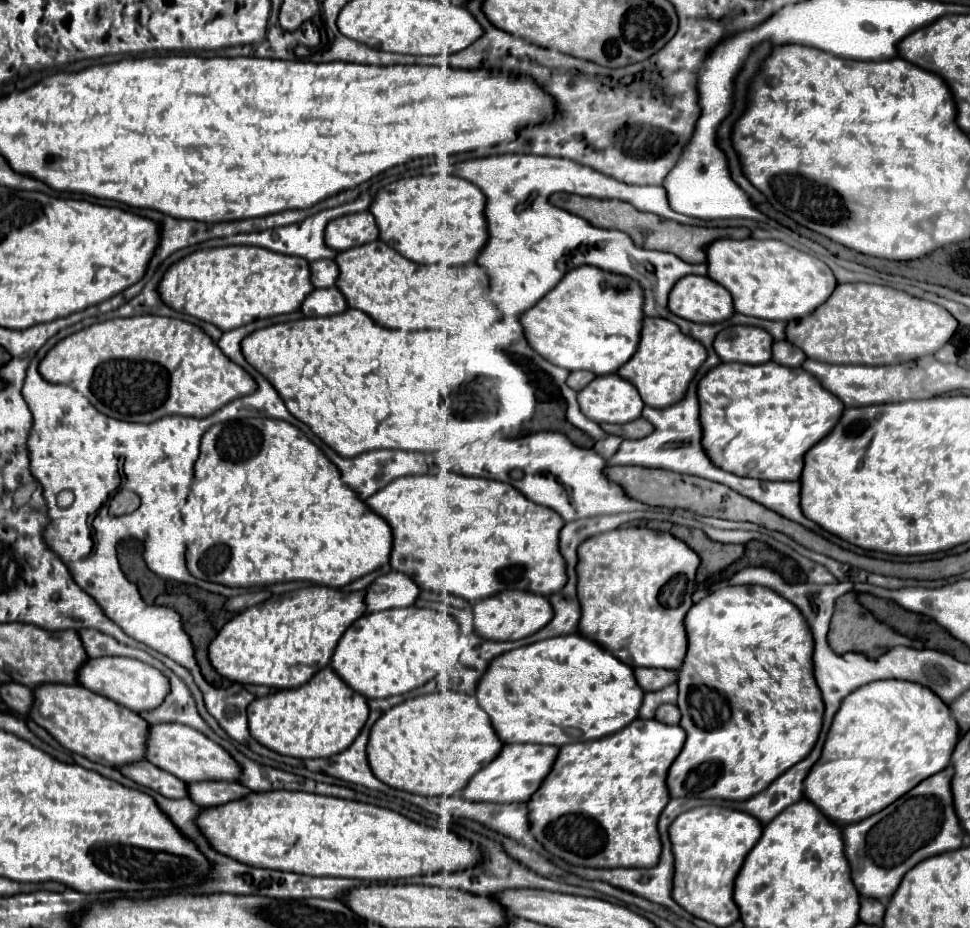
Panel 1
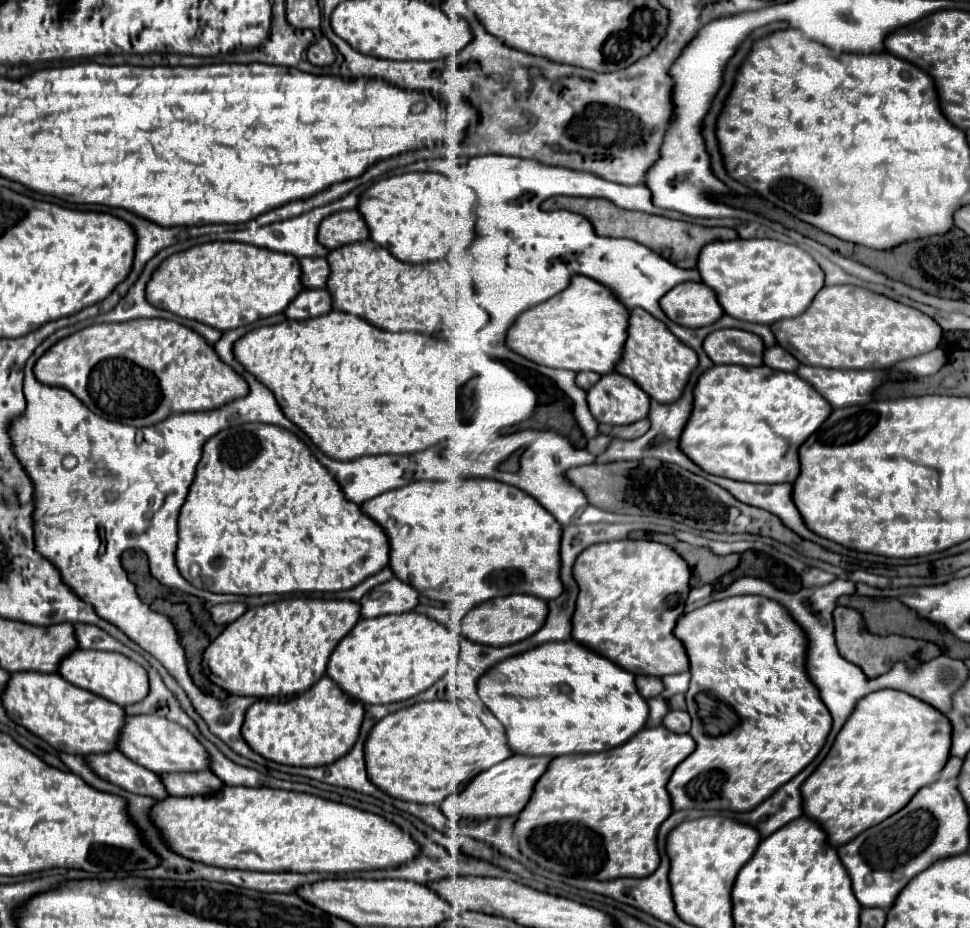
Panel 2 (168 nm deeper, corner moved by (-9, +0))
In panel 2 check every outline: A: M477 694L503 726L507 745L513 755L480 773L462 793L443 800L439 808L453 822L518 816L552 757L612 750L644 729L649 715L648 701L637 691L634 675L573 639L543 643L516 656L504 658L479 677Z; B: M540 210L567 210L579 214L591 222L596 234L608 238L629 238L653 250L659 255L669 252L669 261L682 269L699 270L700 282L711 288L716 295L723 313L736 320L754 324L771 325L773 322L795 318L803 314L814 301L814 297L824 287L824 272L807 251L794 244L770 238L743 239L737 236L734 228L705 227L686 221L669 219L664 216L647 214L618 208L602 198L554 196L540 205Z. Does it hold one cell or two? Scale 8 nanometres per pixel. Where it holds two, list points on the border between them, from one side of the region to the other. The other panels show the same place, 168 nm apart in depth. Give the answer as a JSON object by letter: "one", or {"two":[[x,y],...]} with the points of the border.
{"A":{"two":[[513,754],[549,755],[551,757]]},"B":{"two":[[738,237],[709,242],[698,253],[696,267]]}}

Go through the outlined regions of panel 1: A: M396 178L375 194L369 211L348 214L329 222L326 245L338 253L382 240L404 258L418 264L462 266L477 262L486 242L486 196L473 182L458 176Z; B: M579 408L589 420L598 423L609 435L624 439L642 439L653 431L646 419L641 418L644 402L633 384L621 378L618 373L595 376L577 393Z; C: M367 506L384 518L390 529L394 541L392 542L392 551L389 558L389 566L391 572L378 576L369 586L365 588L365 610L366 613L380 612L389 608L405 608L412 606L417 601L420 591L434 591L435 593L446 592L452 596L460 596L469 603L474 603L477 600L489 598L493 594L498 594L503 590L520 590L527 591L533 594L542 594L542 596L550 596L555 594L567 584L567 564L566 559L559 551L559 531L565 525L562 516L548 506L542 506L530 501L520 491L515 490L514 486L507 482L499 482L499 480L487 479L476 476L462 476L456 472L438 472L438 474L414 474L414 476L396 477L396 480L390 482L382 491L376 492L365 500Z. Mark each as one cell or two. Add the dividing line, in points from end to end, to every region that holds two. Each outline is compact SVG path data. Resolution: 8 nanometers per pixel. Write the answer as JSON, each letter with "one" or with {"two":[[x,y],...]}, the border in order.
{"A":{"two":[[369,210],[375,220],[379,239]]},"B":{"two":[[640,417],[624,423],[603,422],[599,424]]},"C":{"two":[[391,570],[403,572],[421,589]]}}

